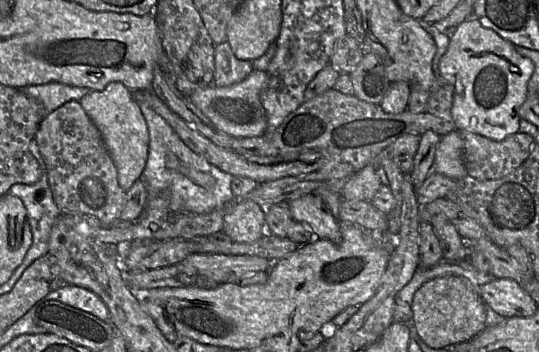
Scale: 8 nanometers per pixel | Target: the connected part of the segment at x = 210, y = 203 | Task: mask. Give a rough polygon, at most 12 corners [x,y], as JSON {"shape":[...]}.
{"shape":[[139,102],[149,133],[148,201],[205,214],[235,196],[233,175],[190,149]]}

